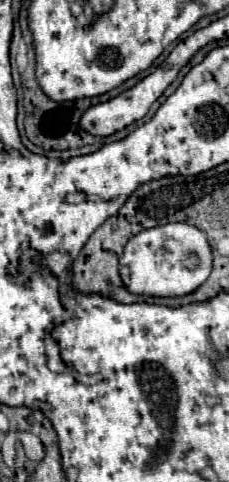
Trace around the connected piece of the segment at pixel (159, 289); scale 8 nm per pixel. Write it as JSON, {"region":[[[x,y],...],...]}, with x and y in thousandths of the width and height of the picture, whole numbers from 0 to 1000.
{"region":[[[755,461],[624,477],[590,494],[598,498],[555,502],[546,523],[520,535],[528,581],[572,610],[694,618],[817,614],[913,577],[930,531],[904,490],[869,473],[817,461]]]}

